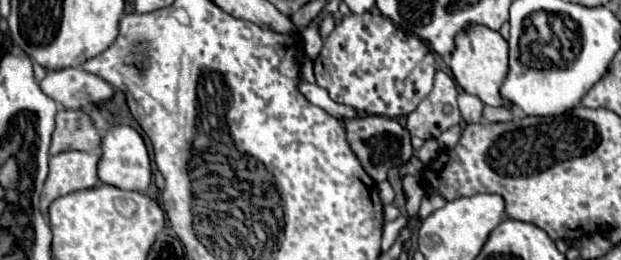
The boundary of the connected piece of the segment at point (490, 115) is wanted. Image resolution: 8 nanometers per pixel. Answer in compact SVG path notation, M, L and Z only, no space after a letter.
M484 105L482 119L486 121L508 121L512 117L512 111L508 107L488 107Z

